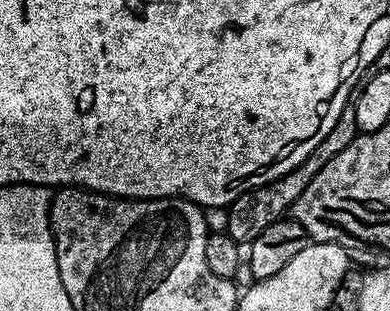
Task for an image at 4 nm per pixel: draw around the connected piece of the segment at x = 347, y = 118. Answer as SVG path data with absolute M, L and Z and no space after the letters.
M348 101L339 111L337 125L333 125L329 129L329 133L323 136L321 145L317 145L317 149L313 149L313 153L309 153L309 157L305 161L301 161L301 165L297 165L280 179L274 179L271 183L241 193L241 197L237 197L229 204L227 207L226 235L233 237L233 241L240 245L250 245L254 239L261 237L261 233L265 233L265 229L269 229L269 225L273 225L278 219L284 218L290 212L291 206L297 201L297 197L301 197L301 193L305 193L311 178L328 161L337 157L337 153L345 150L358 134L360 132L357 129L357 116L353 110L353 102Z

